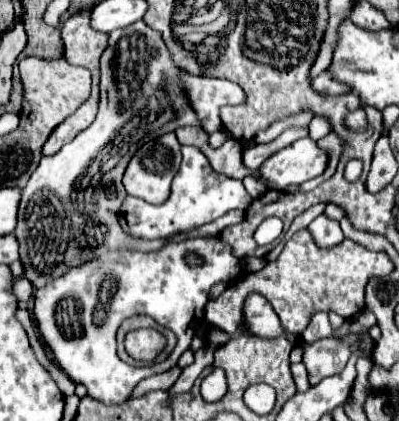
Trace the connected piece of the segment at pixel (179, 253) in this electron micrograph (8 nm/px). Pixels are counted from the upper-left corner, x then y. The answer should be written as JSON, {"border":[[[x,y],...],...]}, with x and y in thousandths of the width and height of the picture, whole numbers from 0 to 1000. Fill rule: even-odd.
{"border":[[[546,563],[536,568],[466,568],[466,572],[426,572],[406,596],[391,601],[346,601],[346,596],[276,596],[266,606],[251,606],[246,615],[231,615],[226,625],[211,625],[206,634],[185,634],[185,644],[170,644],[165,653],[135,663],[135,672],[95,686],[85,696],[85,772],[90,786],[100,796],[100,805],[120,819],[120,829],[135,843],[135,857],[150,867],[155,881],[165,881],[165,891],[185,905],[185,910],[206,910],[221,924],[221,938],[266,957],[266,962],[286,962],[286,957],[306,957],[326,943],[331,924],[346,914],[346,905],[391,891],[391,886],[411,886],[421,876],[431,876],[446,857],[446,848],[476,824],[481,800],[491,796],[491,781],[501,781],[506,762],[511,762],[511,724],[521,720],[521,691],[536,672],[546,667],[581,667],[591,663],[602,648],[602,620],[586,615],[576,587],[566,587]],[[471,601],[496,606],[511,625],[506,629],[471,629],[461,620],[461,610]],[[331,748],[376,748],[386,753],[401,772],[431,781],[446,800],[446,819],[431,834],[431,843],[406,857],[391,862],[381,872],[326,872],[321,862],[311,862],[306,853],[296,853],[291,843],[291,786],[301,777],[301,767]]]}

